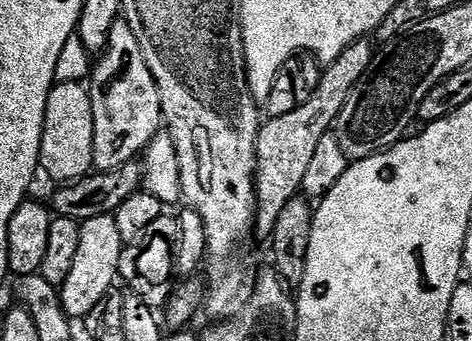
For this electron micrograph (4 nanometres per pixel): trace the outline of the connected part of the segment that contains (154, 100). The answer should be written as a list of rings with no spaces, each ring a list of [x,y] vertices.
[[[118,19],[111,27],[109,42],[92,66],[92,81],[88,90],[95,115],[93,169],[109,173],[115,167],[123,167],[123,163],[140,158],[163,129],[159,87],[151,67],[147,67],[135,31],[131,31],[124,19]]]

